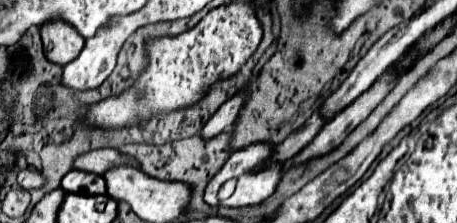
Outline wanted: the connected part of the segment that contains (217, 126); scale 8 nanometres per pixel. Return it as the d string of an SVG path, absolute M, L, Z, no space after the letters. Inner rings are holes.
M229 98L213 116L211 120L203 126L201 136L203 138L213 138L215 134L221 134L223 130L227 130L235 118L239 116L239 106L243 106L243 98Z

